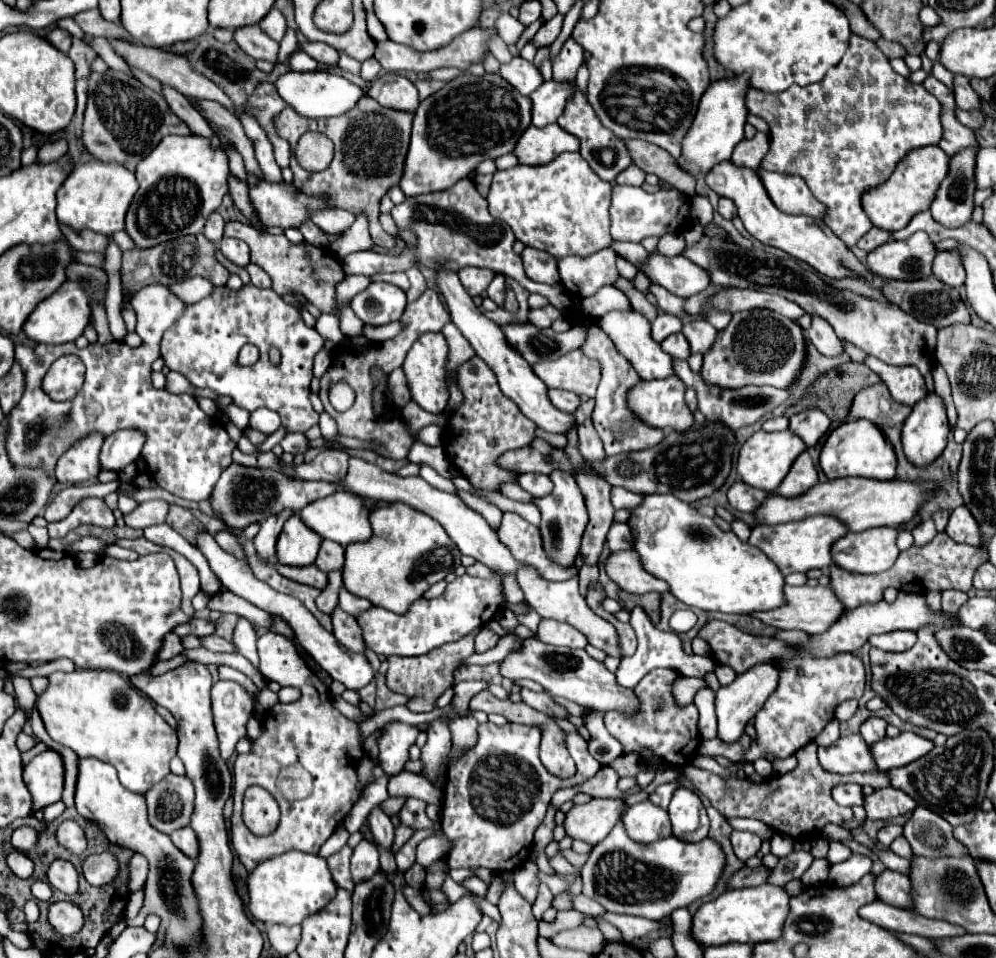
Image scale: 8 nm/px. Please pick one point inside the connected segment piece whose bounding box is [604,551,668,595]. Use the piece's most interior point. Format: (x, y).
(623, 568)

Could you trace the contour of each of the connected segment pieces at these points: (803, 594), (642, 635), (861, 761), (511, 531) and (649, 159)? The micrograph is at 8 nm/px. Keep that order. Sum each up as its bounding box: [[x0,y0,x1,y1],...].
[[750,585,844,635],[614,607,714,689],[818,735,878,773],[498,513,578,581],[626,141,696,199]]

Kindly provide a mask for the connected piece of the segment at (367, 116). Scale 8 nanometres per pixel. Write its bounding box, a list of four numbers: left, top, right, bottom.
[276,95,414,251]

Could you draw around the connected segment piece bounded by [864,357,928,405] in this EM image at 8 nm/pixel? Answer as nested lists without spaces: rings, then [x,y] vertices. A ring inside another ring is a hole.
[[[866,357],[864,365],[868,365],[874,373],[878,373],[886,383],[890,395],[904,405],[914,405],[928,393],[922,373],[918,373],[918,369],[914,366],[886,365],[874,357]]]

